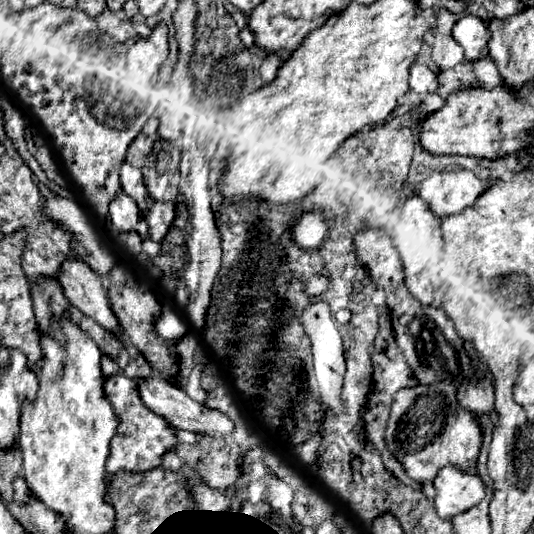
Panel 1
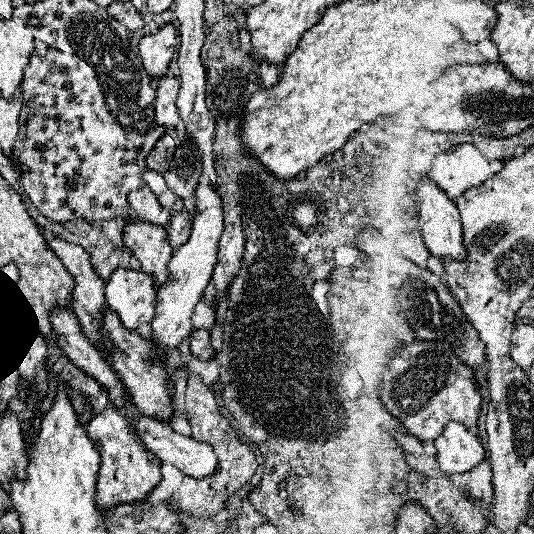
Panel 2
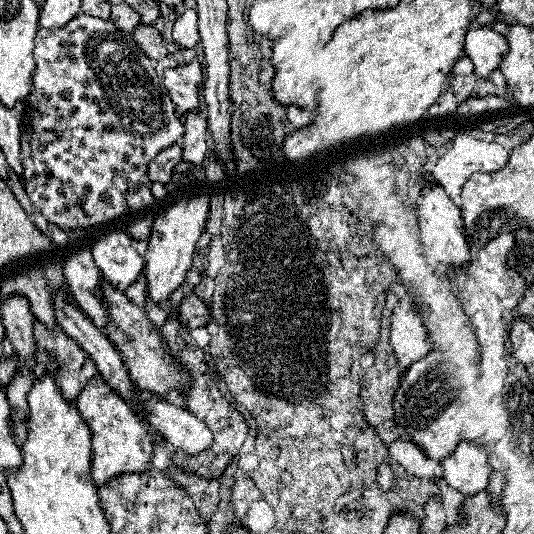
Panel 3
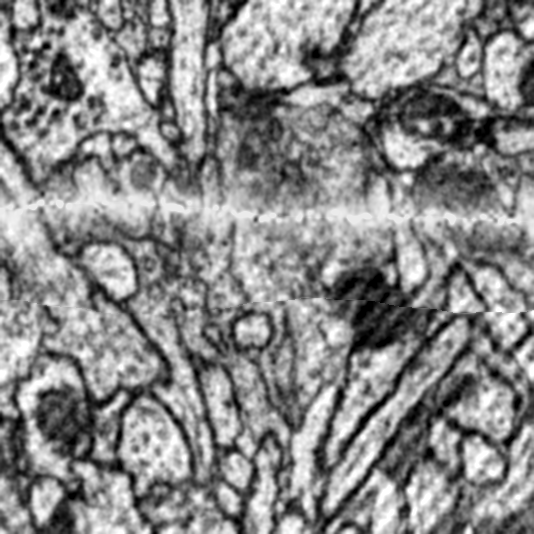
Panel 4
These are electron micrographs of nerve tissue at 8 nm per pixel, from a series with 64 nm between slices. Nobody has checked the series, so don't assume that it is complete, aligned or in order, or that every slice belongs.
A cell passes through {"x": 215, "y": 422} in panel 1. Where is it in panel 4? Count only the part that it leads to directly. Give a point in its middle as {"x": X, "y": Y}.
{"x": 236, "y": 470}

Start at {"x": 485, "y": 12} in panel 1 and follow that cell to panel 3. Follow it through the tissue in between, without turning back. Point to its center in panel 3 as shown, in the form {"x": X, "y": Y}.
{"x": 516, "y": 4}

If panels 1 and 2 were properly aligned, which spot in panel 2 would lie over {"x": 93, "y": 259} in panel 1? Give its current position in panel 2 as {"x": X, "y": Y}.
{"x": 71, "y": 295}

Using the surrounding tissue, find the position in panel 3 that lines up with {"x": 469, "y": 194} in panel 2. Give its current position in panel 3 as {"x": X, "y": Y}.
{"x": 466, "y": 184}

